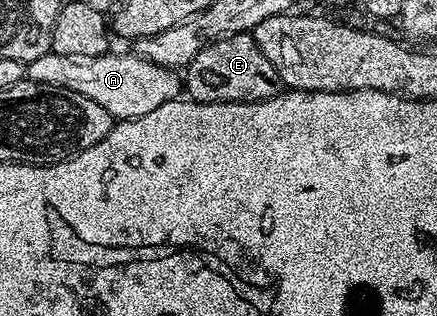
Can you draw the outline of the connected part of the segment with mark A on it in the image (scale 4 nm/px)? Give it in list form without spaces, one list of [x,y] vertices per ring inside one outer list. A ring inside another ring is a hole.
[[[50,52],[28,63],[27,78],[31,82],[79,92],[87,96],[87,100],[95,100],[95,104],[100,104],[115,120],[147,116],[147,112],[159,108],[159,104],[174,101],[183,90],[183,78],[176,69],[140,58],[135,52],[99,56],[63,56]]]

